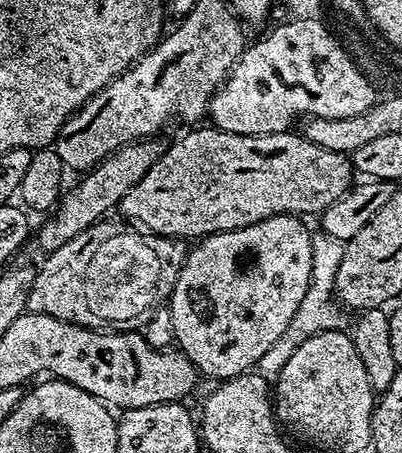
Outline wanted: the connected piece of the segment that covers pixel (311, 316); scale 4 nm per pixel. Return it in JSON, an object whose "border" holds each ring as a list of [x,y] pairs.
{"border":[[[321,233],[311,234],[310,240],[312,241],[312,273],[308,292],[304,293],[304,298],[288,323],[288,328],[284,329],[279,340],[270,346],[268,353],[260,357],[256,368],[256,374],[267,381],[277,380],[280,369],[288,363],[289,358],[296,353],[296,349],[304,341],[319,335],[320,332],[341,330],[345,326],[343,310],[334,297],[336,271],[340,267],[340,257],[344,257],[343,240],[333,239],[332,236]]]}

